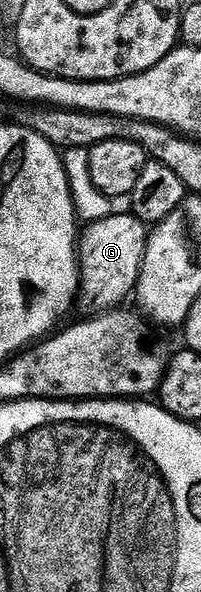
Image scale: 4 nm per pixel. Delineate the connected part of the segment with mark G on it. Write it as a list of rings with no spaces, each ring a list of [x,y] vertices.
[[[113,213],[110,217],[106,217],[102,221],[98,221],[97,223],[89,223],[87,226],[83,228],[82,234],[78,239],[78,258],[80,260],[80,290],[78,292],[78,307],[81,307],[82,310],[88,311],[89,316],[99,315],[102,311],[110,311],[121,306],[120,303],[124,298],[131,296],[136,289],[136,282],[140,280],[140,266],[142,265],[142,261],[144,260],[144,254],[146,253],[146,249],[148,248],[148,237],[150,234],[149,224],[144,223],[139,219],[138,216],[133,213],[126,213],[126,215],[120,215],[120,213]]]

